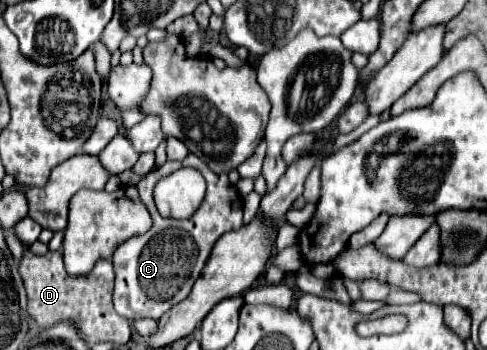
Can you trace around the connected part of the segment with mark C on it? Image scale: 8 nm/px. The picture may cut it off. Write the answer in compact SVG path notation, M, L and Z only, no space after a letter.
M192 153L184 161L166 161L162 169L182 169L182 167L194 167L206 179L206 197L198 207L198 211L184 221L162 217L154 205L154 197L150 189L150 185L156 185L158 181L158 171L150 171L138 183L138 191L142 201L146 201L154 225L144 235L124 241L114 251L114 259L112 259L116 273L114 309L118 315L126 317L128 321L136 321L144 317L158 319L164 313L168 313L174 305L184 301L192 291L192 285L198 279L204 263L208 261L218 237L242 227L242 207L240 207L242 197L228 181L228 175L212 173L206 167L206 163Z

